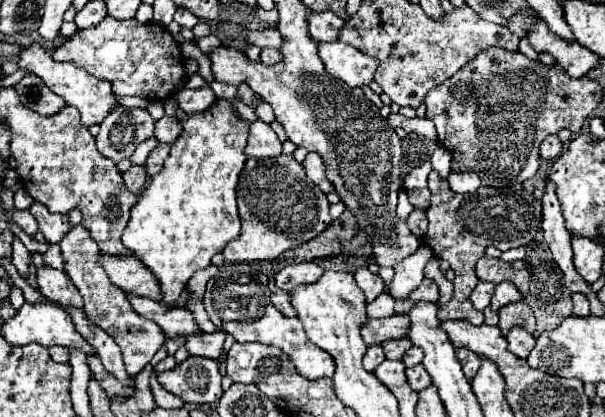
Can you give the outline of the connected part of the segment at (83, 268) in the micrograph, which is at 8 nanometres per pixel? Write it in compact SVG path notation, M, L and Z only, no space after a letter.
M81 224L71 228L63 236L59 246L61 246L61 254L65 258L65 272L71 278L71 282L77 286L79 294L83 296L83 302L85 302L83 308L85 308L87 316L91 316L91 320L97 326L101 326L109 336L115 338L115 342L119 344L121 352L123 352L123 362L125 362L127 372L131 376L135 376L139 370L143 370L145 364L151 362L153 354L165 344L167 338L163 338L163 330L159 330L159 326L155 322L137 314L133 310L133 306L129 304L127 294L109 282L105 270L97 262L99 248L95 246L95 240Z

